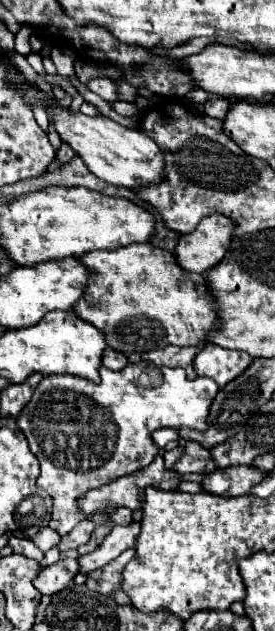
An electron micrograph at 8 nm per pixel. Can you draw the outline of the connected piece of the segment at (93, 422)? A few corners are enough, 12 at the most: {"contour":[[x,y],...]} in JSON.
{"contour":[[149,362],[45,376],[17,418],[61,536],[79,496],[205,430],[209,378]]}

